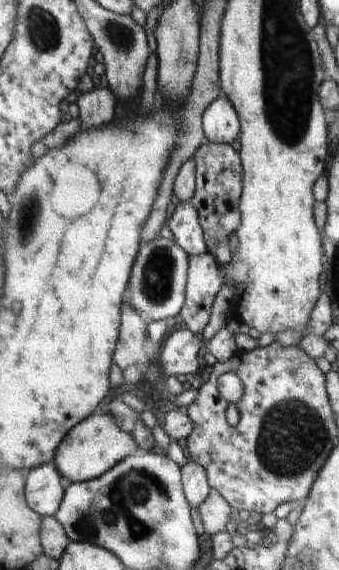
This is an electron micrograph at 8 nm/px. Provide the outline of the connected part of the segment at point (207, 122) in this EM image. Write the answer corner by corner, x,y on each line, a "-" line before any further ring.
216,98
203,113
205,140
231,144
240,134
240,122
230,99

